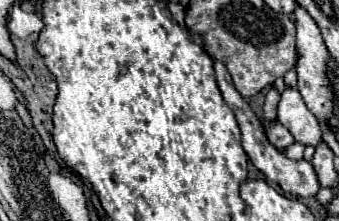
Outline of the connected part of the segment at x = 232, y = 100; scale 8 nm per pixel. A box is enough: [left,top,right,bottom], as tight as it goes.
[214,61,320,197]

